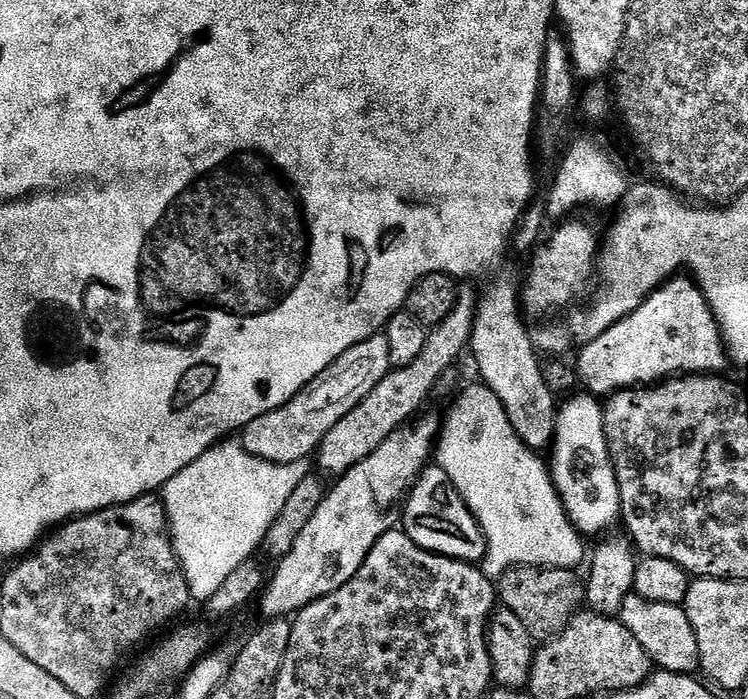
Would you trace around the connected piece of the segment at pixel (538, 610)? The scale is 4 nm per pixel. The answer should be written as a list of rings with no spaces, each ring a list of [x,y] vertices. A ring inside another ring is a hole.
[[[520,566],[509,568],[503,573],[502,579],[498,584],[498,594],[502,599],[505,609],[514,614],[518,614],[518,618],[522,618],[522,622],[526,622],[529,629],[534,634],[540,632],[544,638],[551,638],[564,631],[567,624],[572,621],[572,617],[581,611],[582,605],[586,600],[586,584],[583,579],[576,577],[577,573],[571,568],[538,568],[535,566]]]

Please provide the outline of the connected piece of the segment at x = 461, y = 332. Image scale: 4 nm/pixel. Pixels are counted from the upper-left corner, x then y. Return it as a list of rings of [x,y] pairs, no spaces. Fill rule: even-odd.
[[[461,291],[449,317],[442,318],[442,322],[438,322],[438,326],[429,331],[426,346],[422,346],[418,358],[414,358],[410,366],[393,368],[388,372],[386,378],[382,378],[382,382],[378,382],[378,386],[374,386],[374,390],[370,390],[370,394],[366,394],[366,398],[362,398],[362,402],[358,402],[358,406],[346,414],[346,418],[342,418],[342,422],[337,422],[330,434],[326,434],[318,449],[319,471],[325,477],[339,478],[358,466],[362,458],[370,458],[370,454],[374,454],[374,450],[378,450],[378,446],[390,438],[390,434],[404,427],[425,407],[423,404],[427,402],[432,390],[434,392],[437,389],[441,377],[456,366],[456,359],[463,352],[465,355],[469,351],[477,303],[477,293]]]

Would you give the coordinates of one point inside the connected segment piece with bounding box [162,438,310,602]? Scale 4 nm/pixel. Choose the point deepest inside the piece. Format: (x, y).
(220, 508)

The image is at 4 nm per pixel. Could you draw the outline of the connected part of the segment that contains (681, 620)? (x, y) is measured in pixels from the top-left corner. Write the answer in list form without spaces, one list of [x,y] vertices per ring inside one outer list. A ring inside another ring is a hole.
[[[633,594],[626,598],[626,602],[622,602],[618,619],[626,626],[626,630],[630,630],[630,634],[634,634],[634,638],[638,638],[638,642],[642,642],[642,648],[650,654],[657,669],[681,674],[692,674],[699,669],[698,638],[681,605],[650,602]]]

